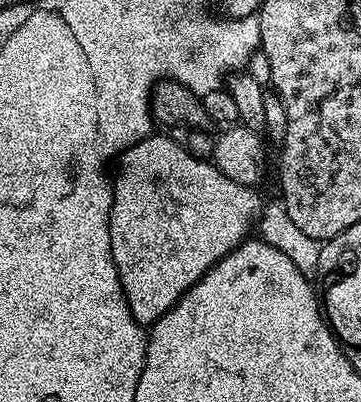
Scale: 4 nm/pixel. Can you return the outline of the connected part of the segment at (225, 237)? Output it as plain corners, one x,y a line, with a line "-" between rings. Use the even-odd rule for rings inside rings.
154,133
149,135
141,142
137,142
135,146
131,146
128,150
121,153
117,166
119,171
113,181
113,203
112,212
109,214
109,232
111,233
111,249
112,259
115,261
117,275
120,277
121,288
124,291
125,300
128,302
128,308
131,309
132,316
135,317
137,323
142,325
152,325
158,320
163,313
167,312
209,271
214,264
226,256
227,253
233,251
241,242
244,242
250,236
250,231
258,224
263,207
263,198
257,193
257,189
246,187
232,181
229,177
225,177
216,166
207,159
193,155
188,148
175,140

